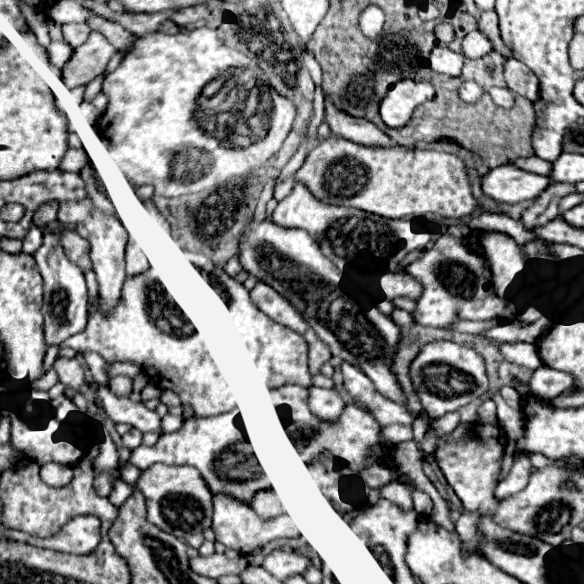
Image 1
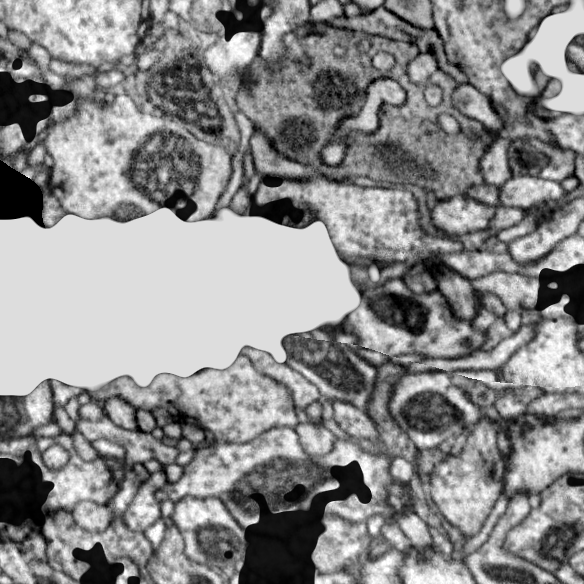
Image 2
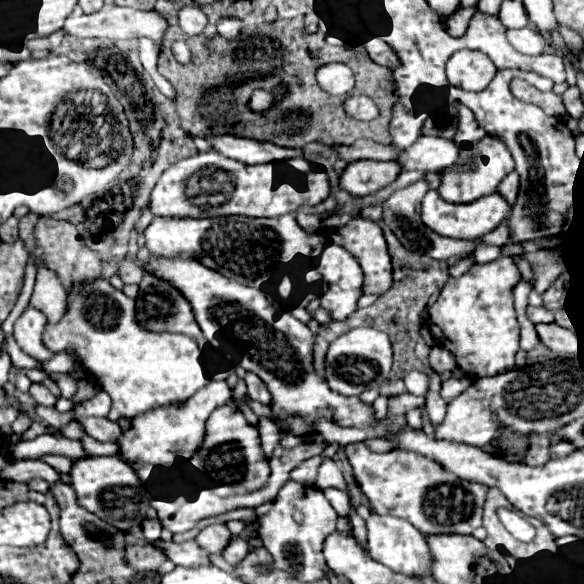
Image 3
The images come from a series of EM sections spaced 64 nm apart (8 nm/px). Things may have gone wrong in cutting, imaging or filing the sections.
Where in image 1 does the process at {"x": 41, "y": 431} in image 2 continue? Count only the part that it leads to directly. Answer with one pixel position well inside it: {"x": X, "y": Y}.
{"x": 51, "y": 379}

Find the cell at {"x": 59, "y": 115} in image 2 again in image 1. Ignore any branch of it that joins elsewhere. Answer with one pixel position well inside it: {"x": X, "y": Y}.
{"x": 107, "y": 28}

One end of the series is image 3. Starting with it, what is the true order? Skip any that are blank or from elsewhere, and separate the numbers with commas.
3, 1, 2

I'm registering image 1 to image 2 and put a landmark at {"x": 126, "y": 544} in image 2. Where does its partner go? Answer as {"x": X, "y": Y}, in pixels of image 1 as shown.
{"x": 90, "y": 509}

